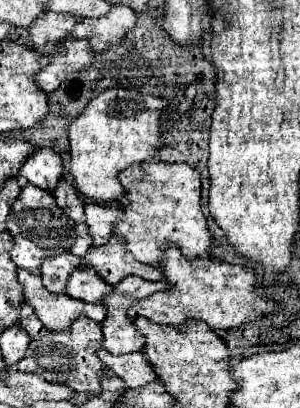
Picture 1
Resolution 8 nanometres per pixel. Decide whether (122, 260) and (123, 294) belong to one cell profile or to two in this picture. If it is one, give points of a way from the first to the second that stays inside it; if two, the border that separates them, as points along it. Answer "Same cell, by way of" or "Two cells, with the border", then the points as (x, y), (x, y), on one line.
Two cells, with the border (113, 286), (115, 284), (120, 283), (122, 279), (131, 276), (138, 276), (142, 277), (142, 279), (147, 279), (148, 281), (155, 282), (165, 280)

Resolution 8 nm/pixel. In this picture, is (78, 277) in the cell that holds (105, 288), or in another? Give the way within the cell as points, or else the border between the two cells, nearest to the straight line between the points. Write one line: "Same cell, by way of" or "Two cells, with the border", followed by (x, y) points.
Same cell, by way of (93, 280)

